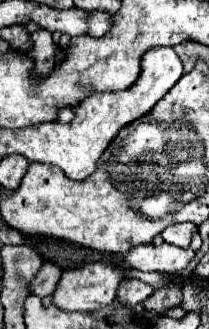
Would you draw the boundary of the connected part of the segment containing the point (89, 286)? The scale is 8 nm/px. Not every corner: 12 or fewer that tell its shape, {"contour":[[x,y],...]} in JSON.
{"contour":[[86,263],[62,273],[64,311],[100,311],[124,279],[168,287],[174,275]]}

